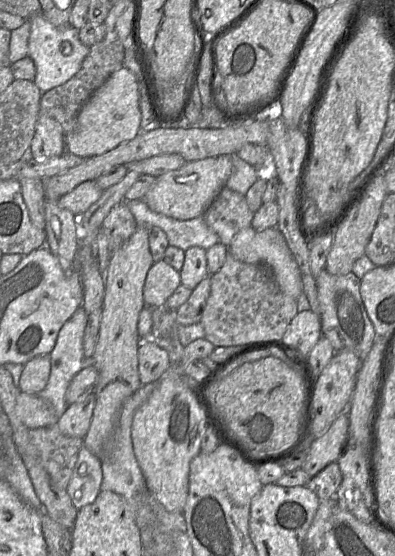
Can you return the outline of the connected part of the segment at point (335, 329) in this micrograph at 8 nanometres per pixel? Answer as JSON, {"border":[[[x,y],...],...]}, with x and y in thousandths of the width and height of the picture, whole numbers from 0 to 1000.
{"border":[[[825,484],[800,504],[813,554],[815,604],[835,612],[851,631],[889,629],[916,651],[944,622],[952,599],[914,534],[911,509],[914,502],[894,489],[843,495]]]}

